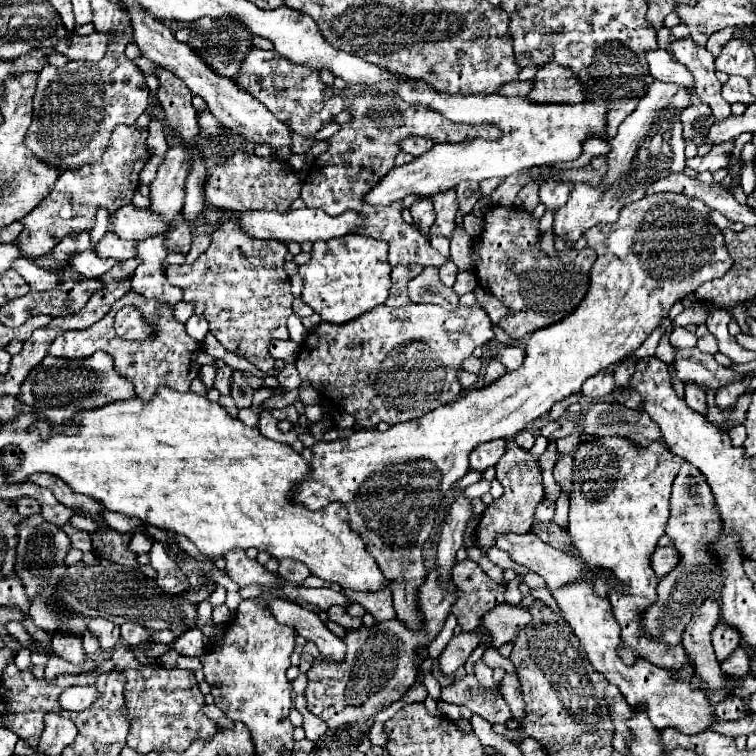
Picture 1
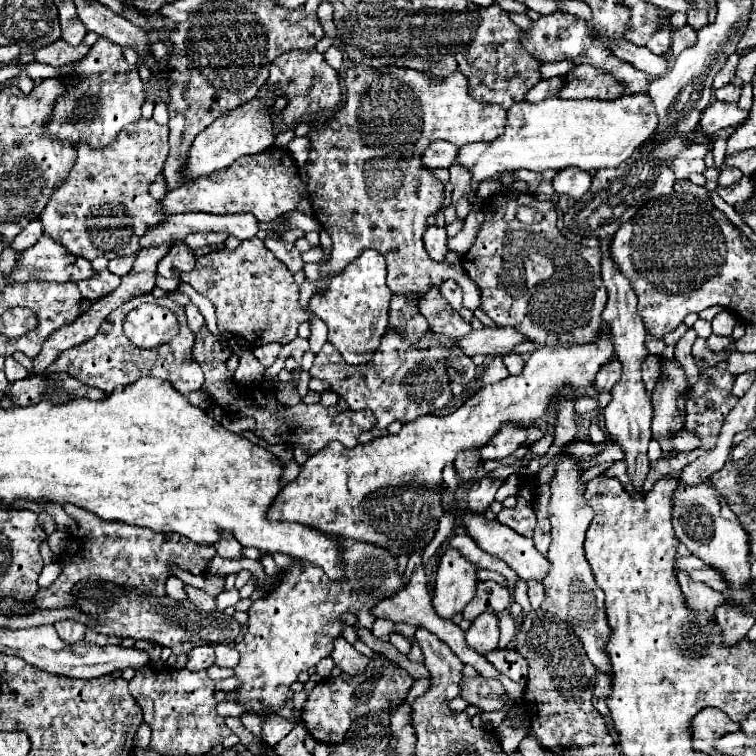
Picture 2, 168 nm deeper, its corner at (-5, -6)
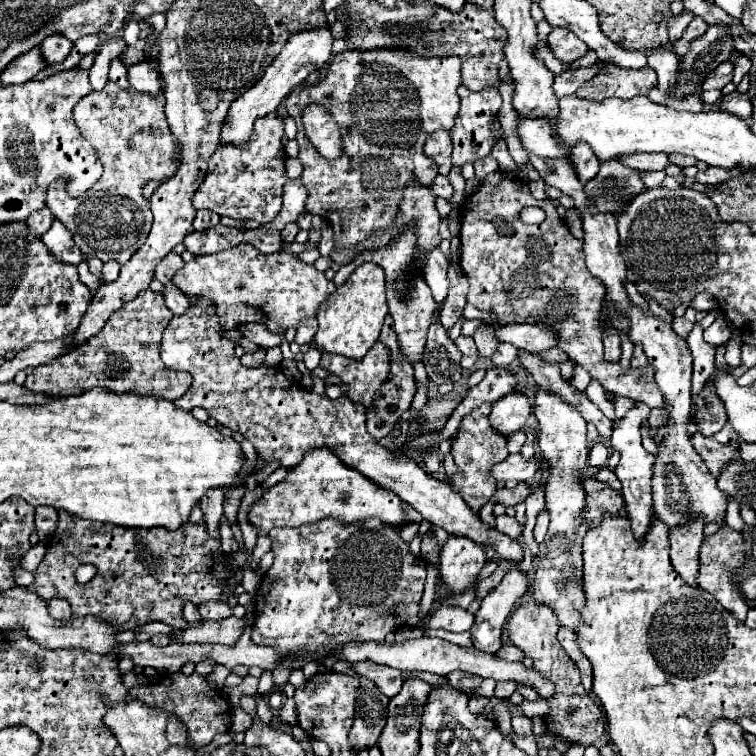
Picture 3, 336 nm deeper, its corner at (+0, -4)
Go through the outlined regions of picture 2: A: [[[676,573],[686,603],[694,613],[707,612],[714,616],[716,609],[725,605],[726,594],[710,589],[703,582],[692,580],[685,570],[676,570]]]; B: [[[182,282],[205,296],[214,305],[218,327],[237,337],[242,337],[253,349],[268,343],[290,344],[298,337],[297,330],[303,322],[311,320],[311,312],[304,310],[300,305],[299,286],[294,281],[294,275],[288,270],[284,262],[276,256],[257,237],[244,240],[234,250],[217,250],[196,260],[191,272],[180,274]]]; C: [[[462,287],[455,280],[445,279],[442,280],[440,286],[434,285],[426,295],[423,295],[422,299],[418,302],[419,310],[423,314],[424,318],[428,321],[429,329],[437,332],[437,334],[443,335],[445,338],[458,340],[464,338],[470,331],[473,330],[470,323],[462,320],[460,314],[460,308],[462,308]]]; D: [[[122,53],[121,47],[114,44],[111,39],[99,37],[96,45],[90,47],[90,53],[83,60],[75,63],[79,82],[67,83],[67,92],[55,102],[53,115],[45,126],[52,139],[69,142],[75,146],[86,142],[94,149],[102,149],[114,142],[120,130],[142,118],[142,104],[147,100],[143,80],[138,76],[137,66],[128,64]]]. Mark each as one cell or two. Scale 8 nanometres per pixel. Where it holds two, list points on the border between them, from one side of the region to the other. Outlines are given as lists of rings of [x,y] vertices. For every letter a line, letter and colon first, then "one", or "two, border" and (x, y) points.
A: one
B: one
C: two, border (440, 286), (441, 295), (457, 313)
D: one

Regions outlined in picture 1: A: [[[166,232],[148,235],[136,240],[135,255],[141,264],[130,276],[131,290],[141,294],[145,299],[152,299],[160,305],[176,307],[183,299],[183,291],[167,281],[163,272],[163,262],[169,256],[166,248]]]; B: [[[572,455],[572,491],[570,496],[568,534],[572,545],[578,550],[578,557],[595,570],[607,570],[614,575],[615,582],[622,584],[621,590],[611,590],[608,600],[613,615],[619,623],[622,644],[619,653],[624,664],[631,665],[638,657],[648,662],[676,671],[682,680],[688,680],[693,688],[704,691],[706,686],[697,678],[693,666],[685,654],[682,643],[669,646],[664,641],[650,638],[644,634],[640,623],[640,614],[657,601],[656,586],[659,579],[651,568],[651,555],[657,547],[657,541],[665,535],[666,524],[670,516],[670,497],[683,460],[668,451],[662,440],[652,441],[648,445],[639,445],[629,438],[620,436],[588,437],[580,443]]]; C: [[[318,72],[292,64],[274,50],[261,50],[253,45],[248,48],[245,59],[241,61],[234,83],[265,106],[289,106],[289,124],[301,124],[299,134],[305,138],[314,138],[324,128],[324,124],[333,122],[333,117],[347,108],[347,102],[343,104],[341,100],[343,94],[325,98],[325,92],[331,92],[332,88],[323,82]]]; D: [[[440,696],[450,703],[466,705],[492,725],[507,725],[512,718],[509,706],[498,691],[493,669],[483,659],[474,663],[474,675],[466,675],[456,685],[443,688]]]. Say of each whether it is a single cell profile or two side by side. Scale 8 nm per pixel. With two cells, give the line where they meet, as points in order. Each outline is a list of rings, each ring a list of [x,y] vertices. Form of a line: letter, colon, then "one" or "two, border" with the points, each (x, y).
A: one
B: one
C: one
D: two, border (474, 674), (477, 682), (488, 691), (497, 689)

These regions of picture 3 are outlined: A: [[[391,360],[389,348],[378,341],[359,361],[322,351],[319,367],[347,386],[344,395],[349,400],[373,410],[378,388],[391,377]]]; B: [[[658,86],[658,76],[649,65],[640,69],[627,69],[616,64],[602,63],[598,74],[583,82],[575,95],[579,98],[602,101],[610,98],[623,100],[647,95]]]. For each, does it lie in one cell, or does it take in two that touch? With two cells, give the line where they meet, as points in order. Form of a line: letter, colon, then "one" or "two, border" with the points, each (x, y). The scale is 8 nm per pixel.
A: one
B: one

